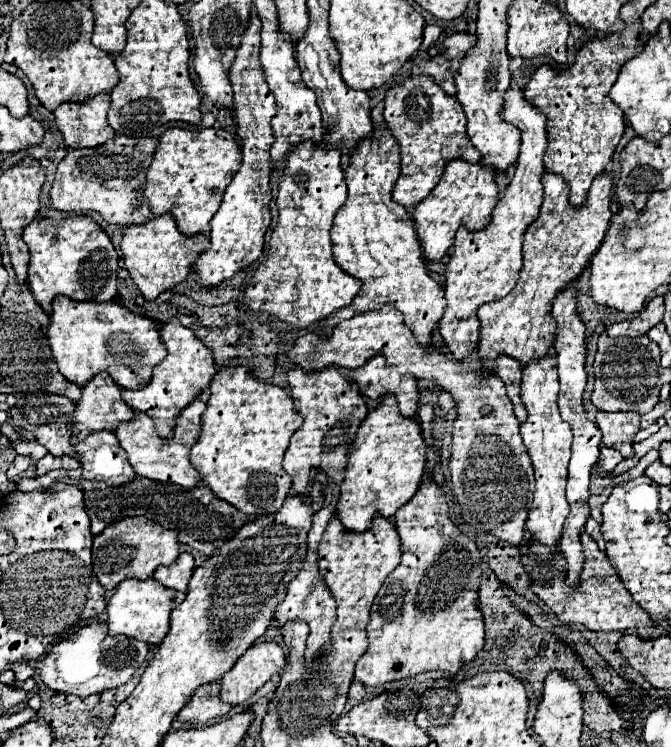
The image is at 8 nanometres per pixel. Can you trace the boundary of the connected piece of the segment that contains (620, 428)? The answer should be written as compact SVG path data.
M598 410L596 422L602 430L602 444L618 450L624 458L634 456L634 436L638 434L636 412L602 412Z

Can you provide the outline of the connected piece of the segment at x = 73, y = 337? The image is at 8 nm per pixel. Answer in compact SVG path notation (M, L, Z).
M56 296L48 324L48 342L60 374L78 386L88 382L92 374L106 370L122 388L144 388L152 376L152 366L166 356L158 336L158 324L130 312L116 300L98 304L92 300L76 302L66 296Z

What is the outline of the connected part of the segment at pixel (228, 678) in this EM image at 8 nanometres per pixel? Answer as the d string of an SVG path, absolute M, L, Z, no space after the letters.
M276 642L254 644L248 654L232 666L232 670L220 680L222 702L232 706L246 702L258 688L262 688L274 674L280 674L286 664L286 654Z

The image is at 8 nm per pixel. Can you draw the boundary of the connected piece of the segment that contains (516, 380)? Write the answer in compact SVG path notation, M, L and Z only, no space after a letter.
M500 354L496 358L496 368L494 374L498 378L502 378L502 382L506 384L508 396L514 404L514 414L518 416L520 422L524 422L524 404L520 402L520 378L522 378L522 364L506 354Z

